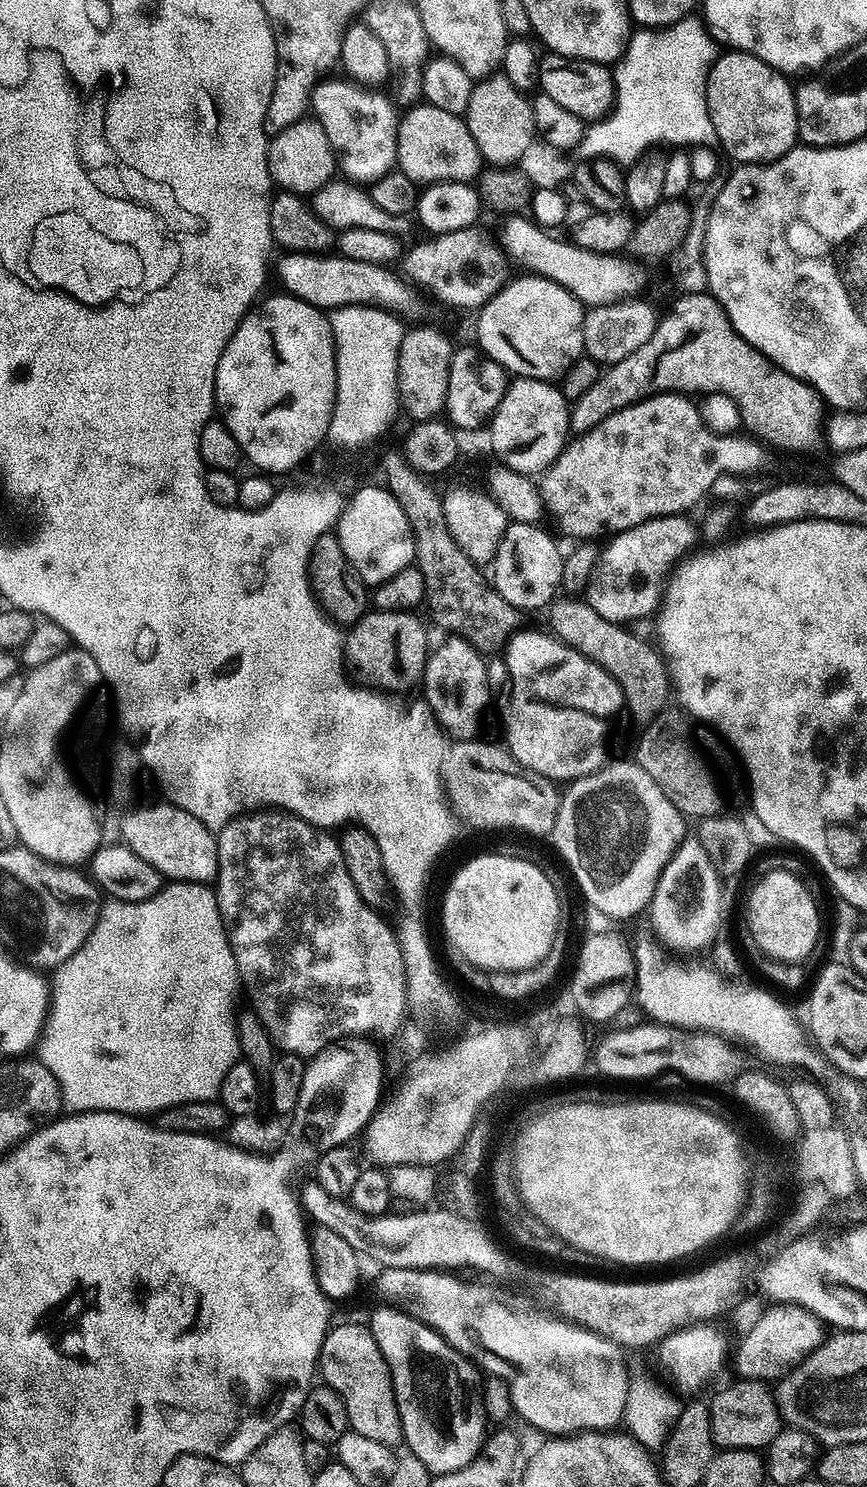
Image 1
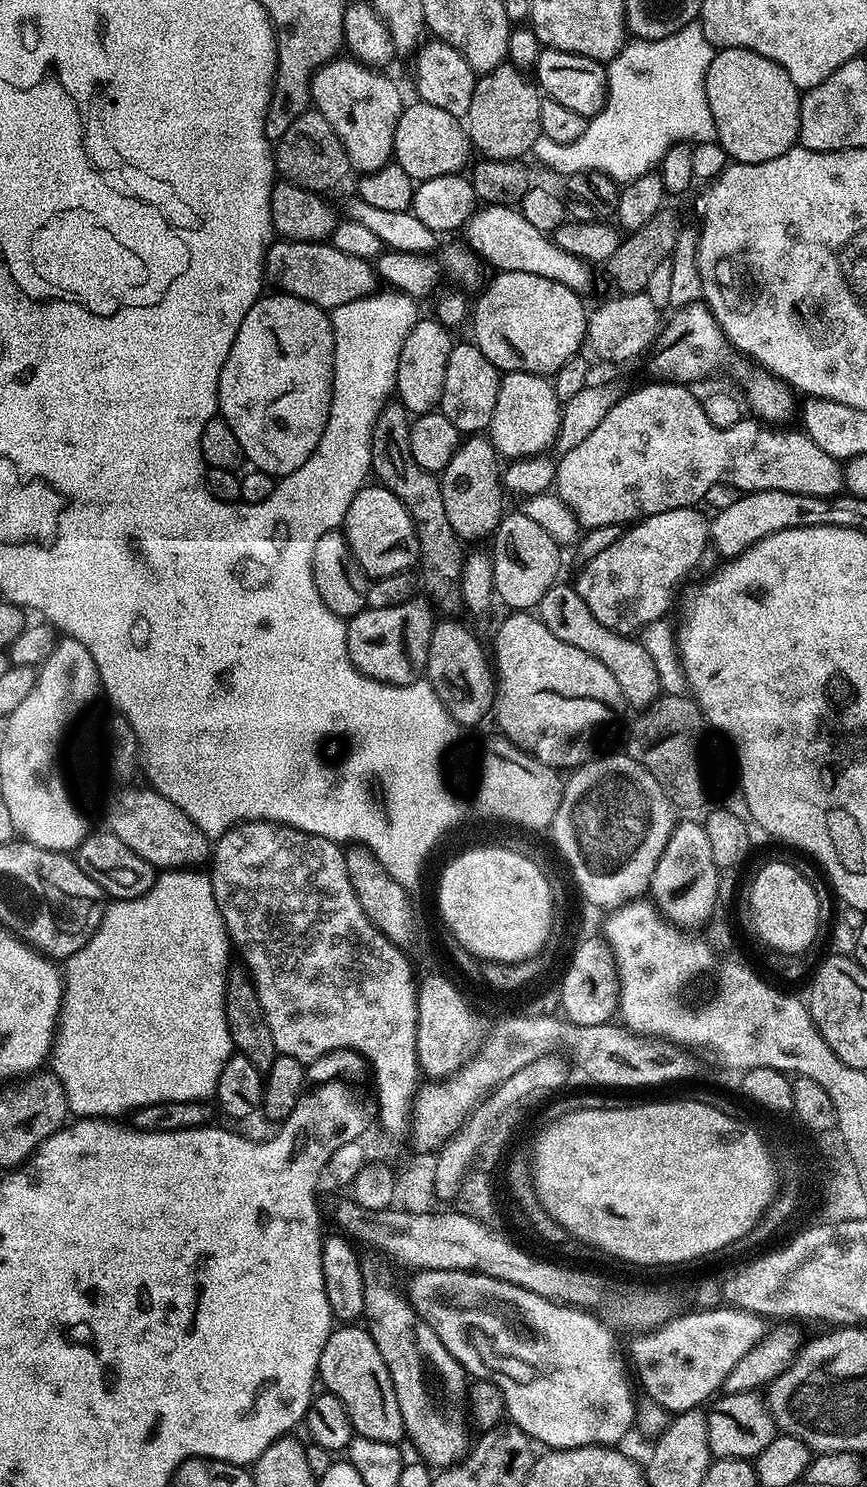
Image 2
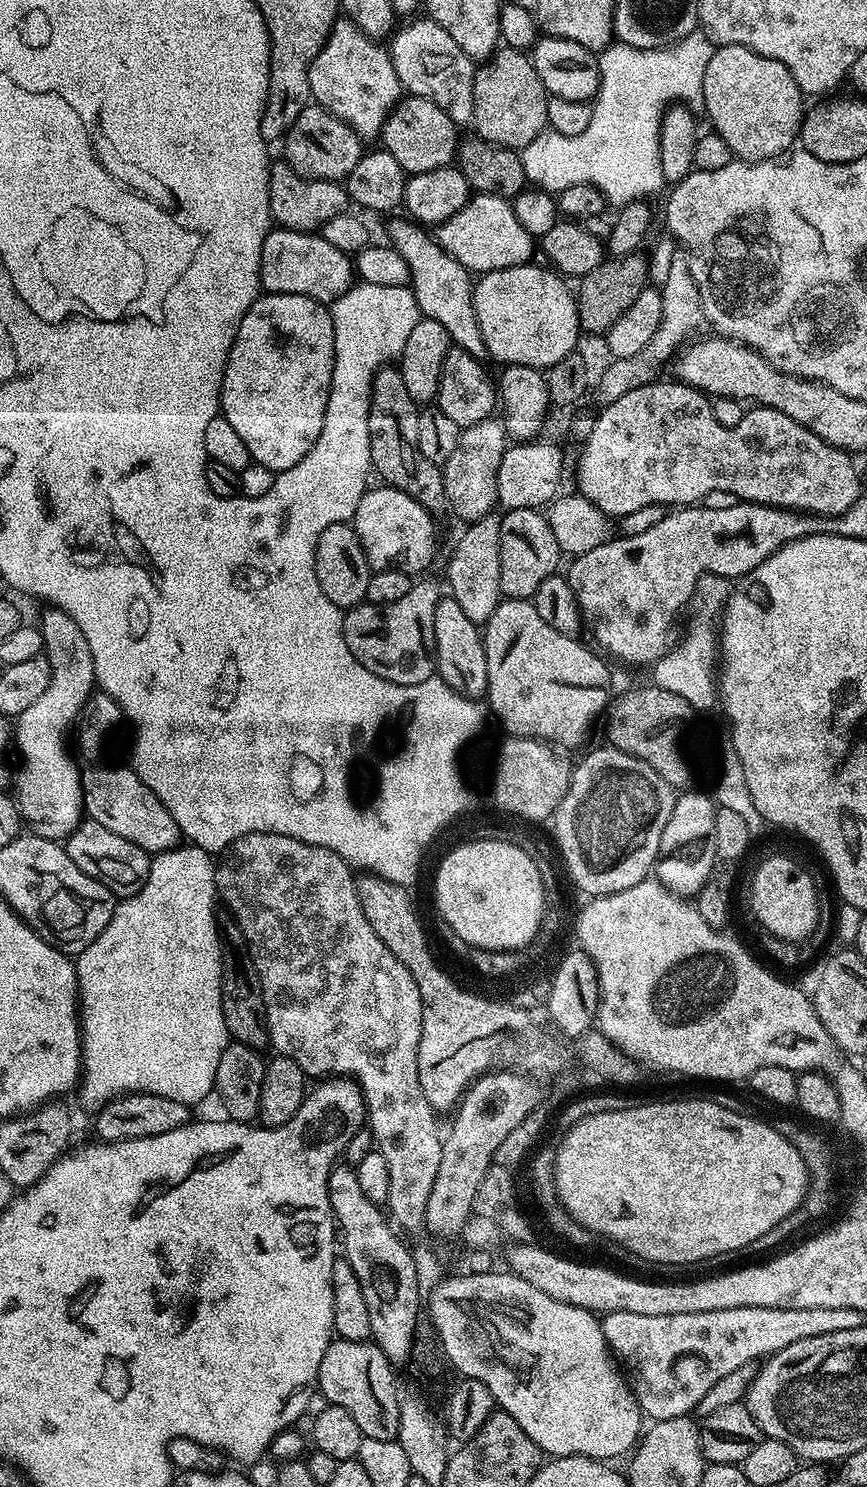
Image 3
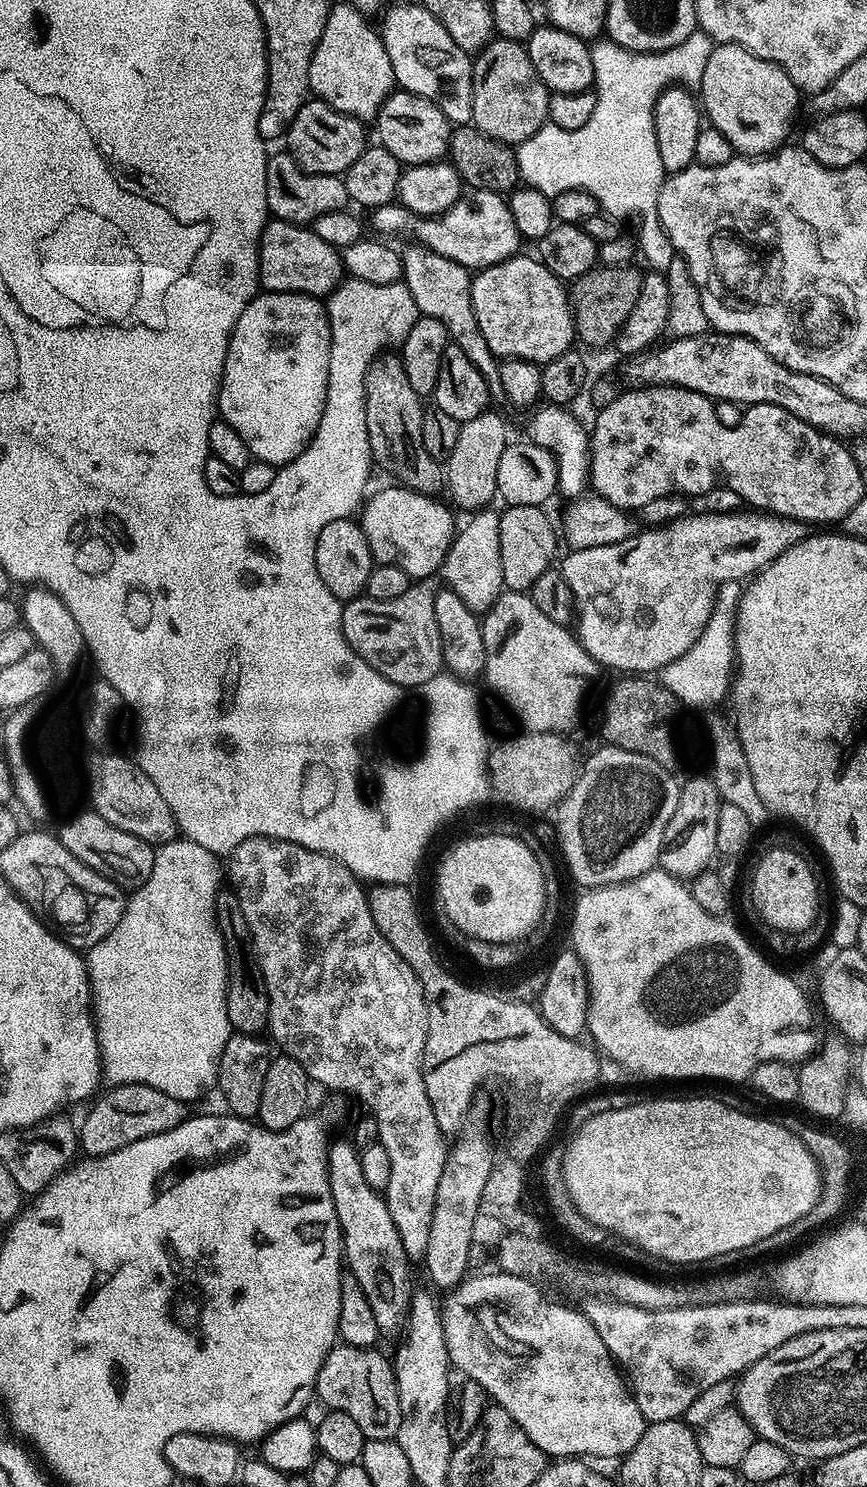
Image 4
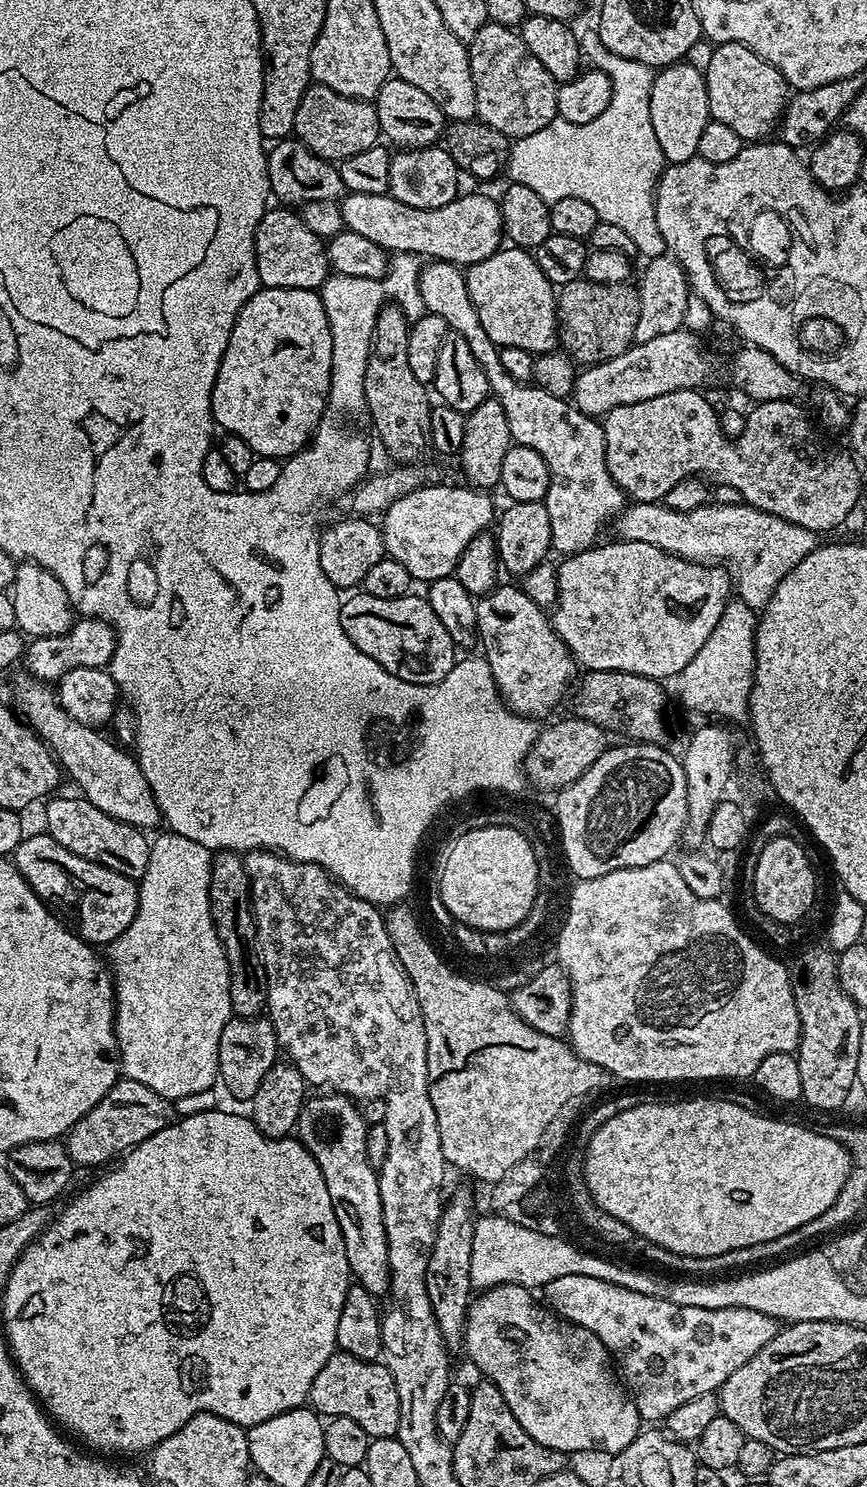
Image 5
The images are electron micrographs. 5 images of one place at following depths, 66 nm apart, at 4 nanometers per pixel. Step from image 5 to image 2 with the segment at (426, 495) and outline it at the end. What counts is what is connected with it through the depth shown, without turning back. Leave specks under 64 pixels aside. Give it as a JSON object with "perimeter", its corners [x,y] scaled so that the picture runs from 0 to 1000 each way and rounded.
{"perimeter":[[[421,327],[415,329],[408,338],[404,338],[404,343],[394,353],[401,369],[427,389],[469,385],[484,375],[484,362],[480,359],[480,352],[468,340],[464,340],[464,338],[459,338],[450,330],[442,327],[433,328]]]}

